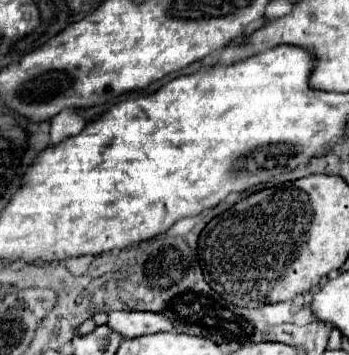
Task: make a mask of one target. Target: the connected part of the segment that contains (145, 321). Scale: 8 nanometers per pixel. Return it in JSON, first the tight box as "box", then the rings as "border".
{"box":[107,312,173,338],"border":[[[109,312],[107,326],[127,338],[173,330],[171,320],[157,312]]]}

